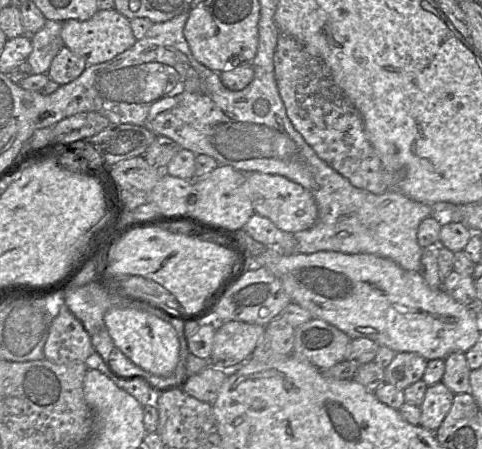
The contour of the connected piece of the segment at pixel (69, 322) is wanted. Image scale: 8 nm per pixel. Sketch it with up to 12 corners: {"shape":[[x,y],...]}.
{"shape":[[64,304],[49,327],[45,359],[85,362],[94,352],[83,324]]}

